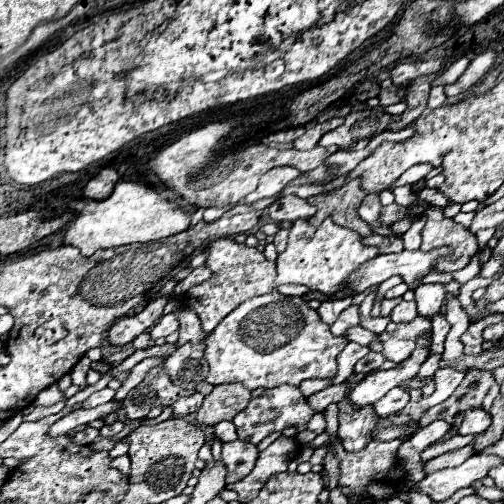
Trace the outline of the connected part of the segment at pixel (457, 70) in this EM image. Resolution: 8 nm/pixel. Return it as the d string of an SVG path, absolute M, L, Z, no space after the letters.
M458 57L446 71L442 71L432 83L434 85L448 85L448 83L454 83L464 71L466 71L466 67L468 67L468 57Z

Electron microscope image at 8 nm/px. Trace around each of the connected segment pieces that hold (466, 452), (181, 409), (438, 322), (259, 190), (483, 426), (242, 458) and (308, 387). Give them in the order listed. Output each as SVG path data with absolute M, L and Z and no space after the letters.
M466 445L466 447L462 447L462 449L448 451L448 453L444 453L444 455L438 455L438 457L434 457L434 459L430 459L430 461L424 461L424 463L422 463L422 469L424 469L424 473L428 475L428 473L434 473L434 471L438 471L438 469L456 467L456 465L464 463L470 455L474 455L474 453L472 453L472 445Z
M194 393L192 397L184 397L184 399L176 401L176 403L172 405L174 415L176 415L176 417L186 417L186 415L190 415L190 413L198 411L198 409L200 409L200 405L202 405L202 399L204 399L204 395L202 395L202 393Z
M436 313L432 317L432 351L430 353L442 353L444 351L444 339L450 331L450 323L442 313Z
M274 167L274 169L270 169L266 175L262 175L260 185L256 187L256 191L252 191L244 199L244 203L254 203L254 201L260 201L260 199L268 199L268 197L278 195L298 175L300 175L300 171L294 169L294 167Z
M470 409L466 413L464 423L460 425L460 435L478 435L484 433L490 427L490 413L486 413L484 409Z
M236 439L232 443L222 443L222 461L228 471L226 485L244 479L252 471L256 457L258 457L258 449L248 441Z
M308 379L300 383L300 391L304 393L304 397L310 397L322 389L326 389L332 383L332 379Z

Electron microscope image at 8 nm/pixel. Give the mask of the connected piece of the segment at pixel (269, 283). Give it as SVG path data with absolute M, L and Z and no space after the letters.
M218 239L218 241L210 243L208 253L210 255L208 255L206 267L210 267L216 273L216 277L196 285L184 297L184 305L198 313L198 317L202 321L202 329L206 333L210 333L240 303L252 299L252 297L258 297L258 295L272 293L274 291L274 277L276 277L276 263L274 261L268 261L260 249L248 247L244 243L236 243L234 239Z

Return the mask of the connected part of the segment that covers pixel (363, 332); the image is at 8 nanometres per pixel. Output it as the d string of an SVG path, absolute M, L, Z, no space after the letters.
M352 327L352 329L348 329L346 339L354 341L354 343L360 343L360 345L370 345L372 341L378 341L380 335L374 333L374 331L368 331L364 327Z

